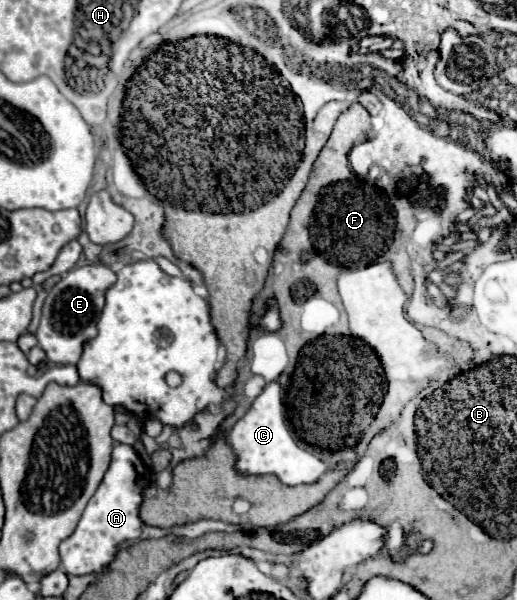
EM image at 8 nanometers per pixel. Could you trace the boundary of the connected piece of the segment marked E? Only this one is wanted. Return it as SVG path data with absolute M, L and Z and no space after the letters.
M82 265L68 271L46 295L44 307L42 307L42 319L40 327L36 331L38 345L44 349L46 357L54 363L62 365L76 365L78 357L82 355L82 349L86 341L94 339L94 333L98 333L98 317L102 315L104 303L106 303L106 289L114 285L116 273L108 265Z

